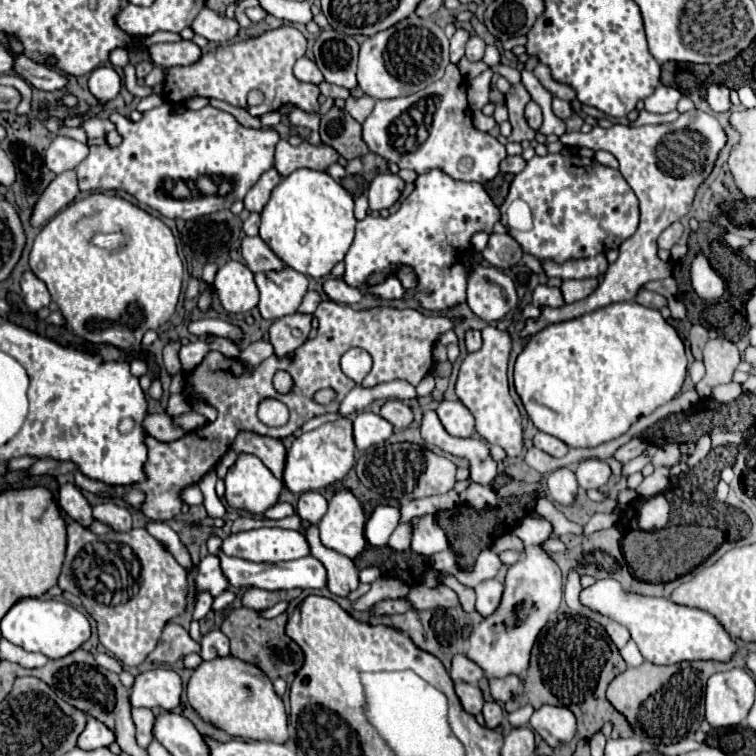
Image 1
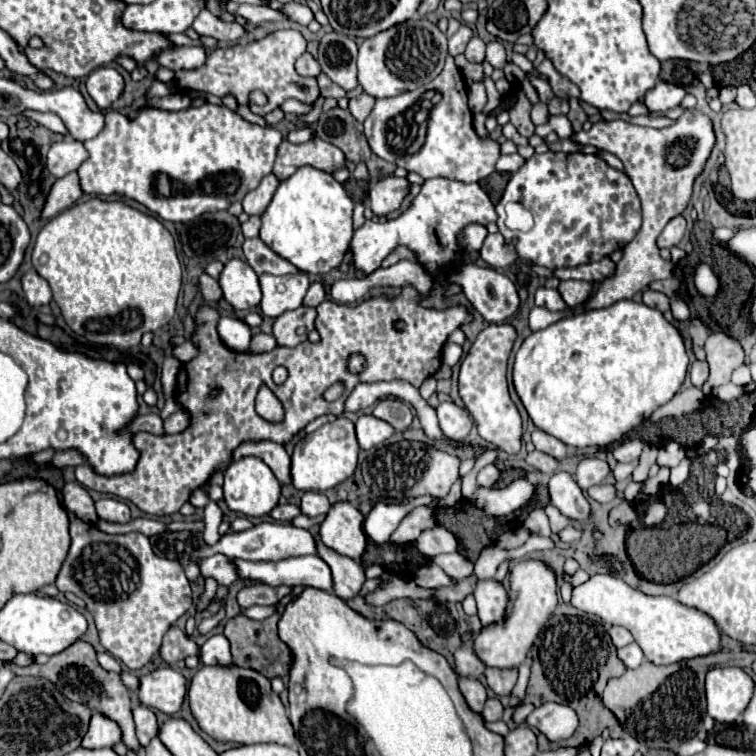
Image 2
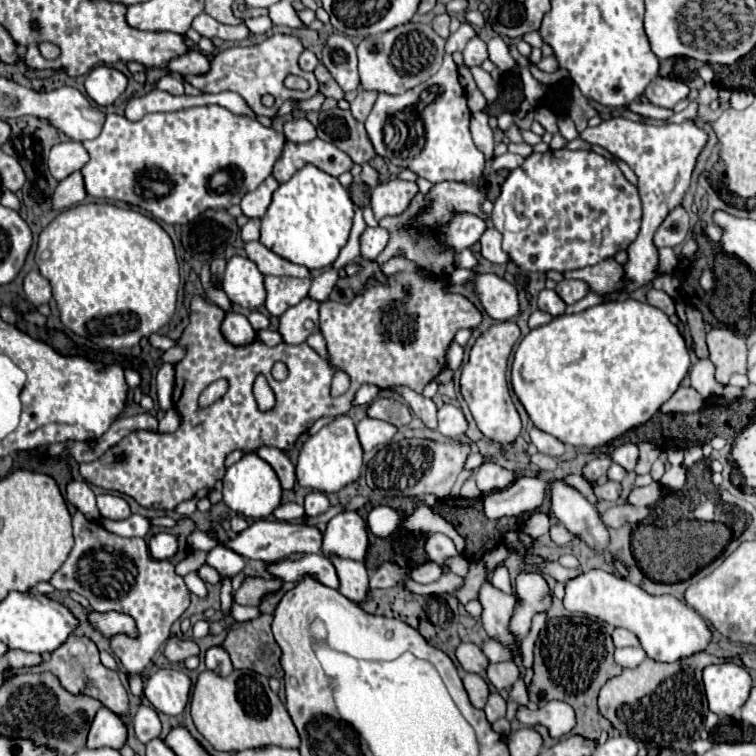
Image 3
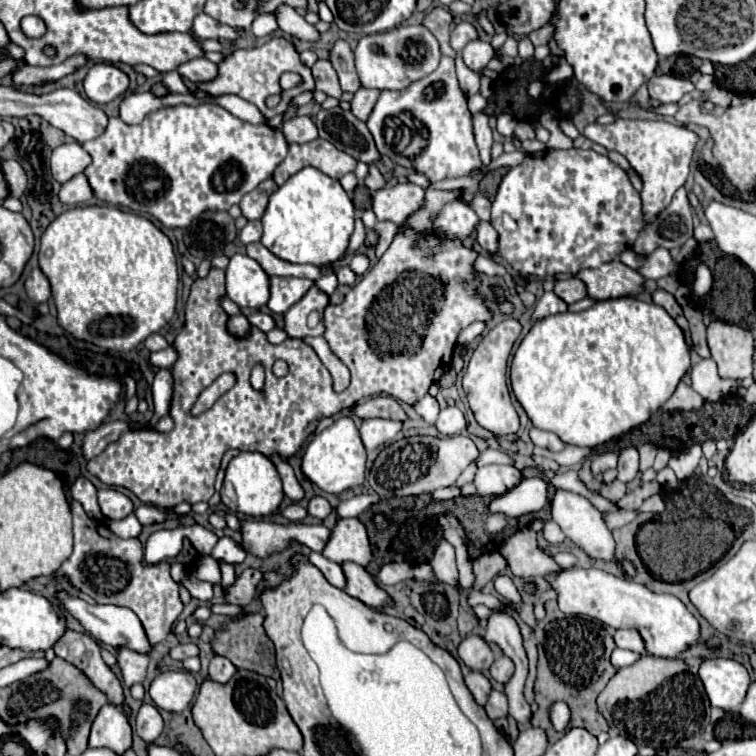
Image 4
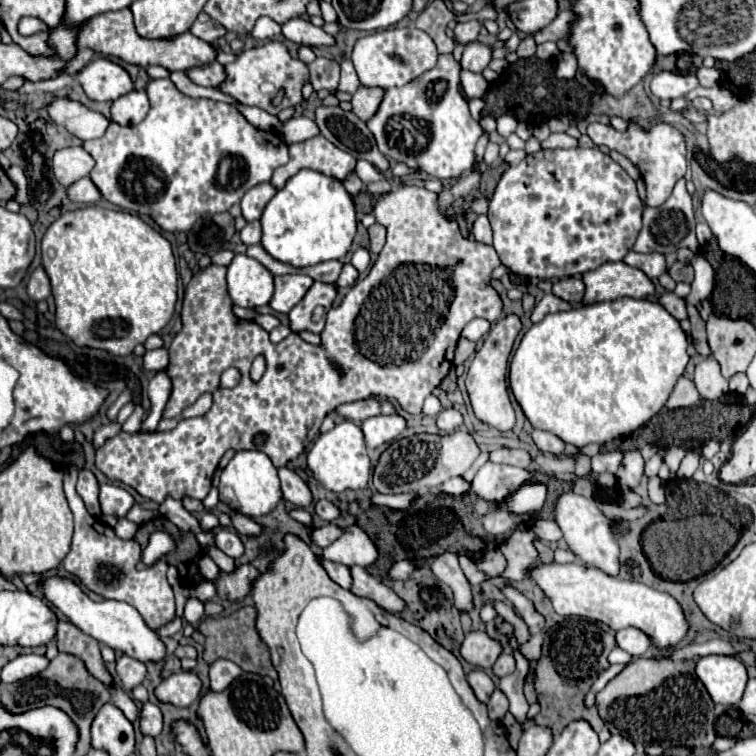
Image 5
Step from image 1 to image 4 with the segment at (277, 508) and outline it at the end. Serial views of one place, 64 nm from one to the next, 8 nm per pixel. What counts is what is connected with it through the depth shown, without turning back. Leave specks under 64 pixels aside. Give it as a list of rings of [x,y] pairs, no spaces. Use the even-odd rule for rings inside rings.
[[[290,504],[288,508],[282,510],[282,516],[288,518],[290,522],[302,522],[308,514],[306,514],[306,510],[300,504]]]

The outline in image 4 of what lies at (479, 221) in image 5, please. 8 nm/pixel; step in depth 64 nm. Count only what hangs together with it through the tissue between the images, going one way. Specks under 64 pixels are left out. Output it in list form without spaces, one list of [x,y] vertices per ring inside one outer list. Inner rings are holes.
[[[480,220],[478,228],[476,228],[476,240],[478,240],[478,244],[482,246],[484,252],[490,252],[490,254],[498,252],[498,248],[496,248],[496,230],[492,228],[490,222]]]

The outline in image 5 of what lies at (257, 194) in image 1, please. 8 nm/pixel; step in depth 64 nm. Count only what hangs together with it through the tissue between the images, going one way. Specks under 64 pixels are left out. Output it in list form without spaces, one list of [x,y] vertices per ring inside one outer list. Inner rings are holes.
[[[258,184],[254,188],[250,188],[240,206],[242,206],[242,216],[246,218],[246,222],[252,222],[252,220],[258,220],[264,212],[264,206],[270,202],[270,198],[276,194],[276,188],[272,188],[272,184]]]

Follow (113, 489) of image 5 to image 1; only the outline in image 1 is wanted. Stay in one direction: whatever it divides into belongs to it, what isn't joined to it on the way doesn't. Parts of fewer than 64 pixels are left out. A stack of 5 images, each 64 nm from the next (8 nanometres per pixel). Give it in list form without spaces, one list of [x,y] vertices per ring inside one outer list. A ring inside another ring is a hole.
[[[108,500],[94,506],[94,518],[112,526],[118,532],[128,532],[132,528],[132,516],[126,506],[118,506],[116,502]]]

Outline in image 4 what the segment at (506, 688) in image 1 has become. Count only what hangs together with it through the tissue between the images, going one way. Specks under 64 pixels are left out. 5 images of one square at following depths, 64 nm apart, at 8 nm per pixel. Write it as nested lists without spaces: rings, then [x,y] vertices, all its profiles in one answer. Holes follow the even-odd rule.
[[[508,656],[496,658],[496,662],[494,662],[492,668],[490,668],[492,678],[498,680],[498,682],[502,682],[502,684],[512,676],[512,672],[514,672],[514,664],[512,664],[512,660],[510,660]]]

